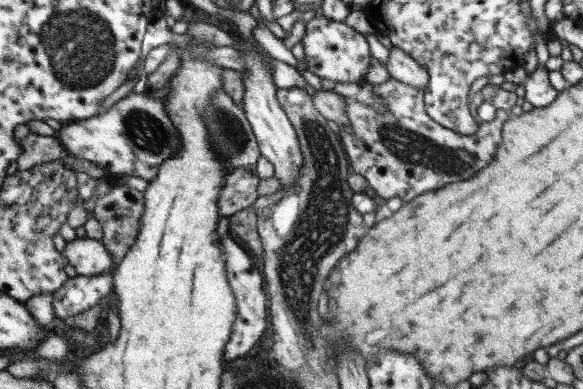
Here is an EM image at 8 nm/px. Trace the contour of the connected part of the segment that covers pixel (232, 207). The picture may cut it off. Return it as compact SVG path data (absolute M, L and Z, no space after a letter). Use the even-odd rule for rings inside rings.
M248 167L231 170L225 176L223 190L219 194L219 215L231 216L249 206L257 199L259 176L253 174Z

